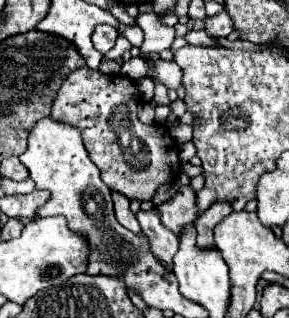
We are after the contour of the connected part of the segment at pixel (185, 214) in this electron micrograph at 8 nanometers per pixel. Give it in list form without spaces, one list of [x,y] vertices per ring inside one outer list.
[[[182,186],[170,200],[156,206],[156,210],[160,212],[162,224],[180,236],[182,226],[190,224],[196,216],[196,194],[190,186]]]

